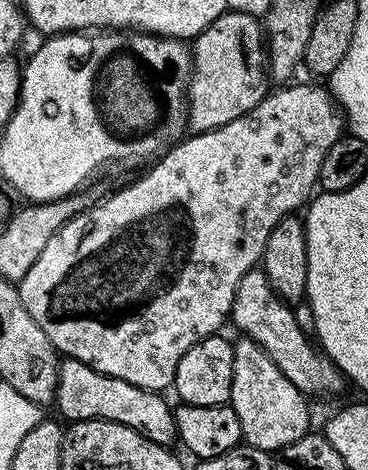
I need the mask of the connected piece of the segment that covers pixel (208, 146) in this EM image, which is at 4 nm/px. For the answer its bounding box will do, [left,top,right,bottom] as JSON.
[17,84,341,393]

